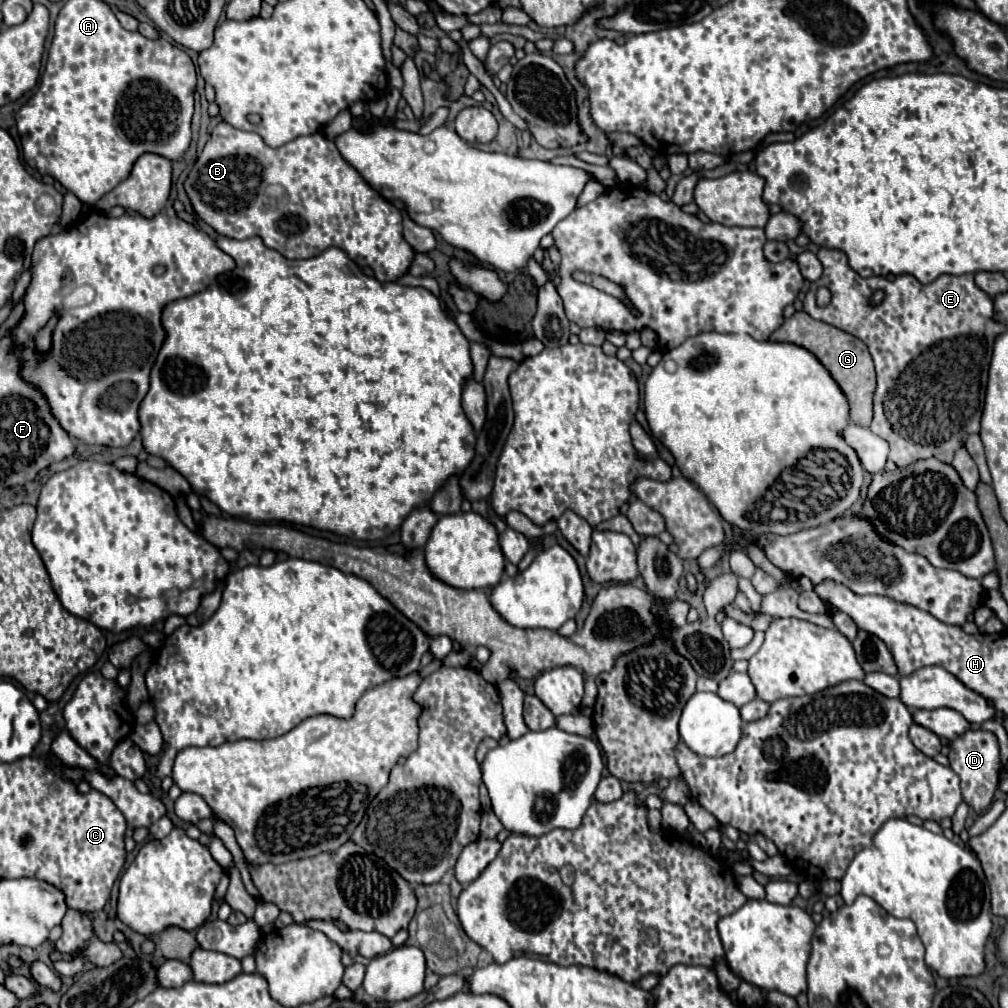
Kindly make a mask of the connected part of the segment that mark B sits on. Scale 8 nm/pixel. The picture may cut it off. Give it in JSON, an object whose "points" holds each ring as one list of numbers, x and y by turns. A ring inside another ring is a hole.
{"points":[[221,121,189,171,185,191,191,197,197,215,211,225,217,235,231,239,249,239,257,235,263,239,265,247,279,251,287,259,311,259,329,247,339,247,359,267,371,267,379,281,397,281,409,271,415,257,415,251,403,239,401,213,369,187,367,181,343,159,335,143,321,133,297,137,273,149,267,147,257,133,241,131]]}

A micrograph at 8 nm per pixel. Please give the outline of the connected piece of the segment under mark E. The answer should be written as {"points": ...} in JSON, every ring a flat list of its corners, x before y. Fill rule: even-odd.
{"points":[[821,247,817,257,823,265,823,275,819,281,811,283,803,301,803,311,813,319,855,335,869,347,877,369,877,389,873,397,875,417,869,429,889,443,889,459,897,467,907,467,927,457,951,463,953,453,965,445,967,435,979,433,993,343,997,335,1005,333,1005,325,993,319,993,299,975,285,973,275,941,275,929,285,919,283,913,275,899,275,895,281,887,281,885,277,861,277,855,273,843,251],[819,287,831,291,831,303,827,307,819,307,815,301,815,291],[877,289,885,291,885,299,879,307,871,307,869,297]]}

